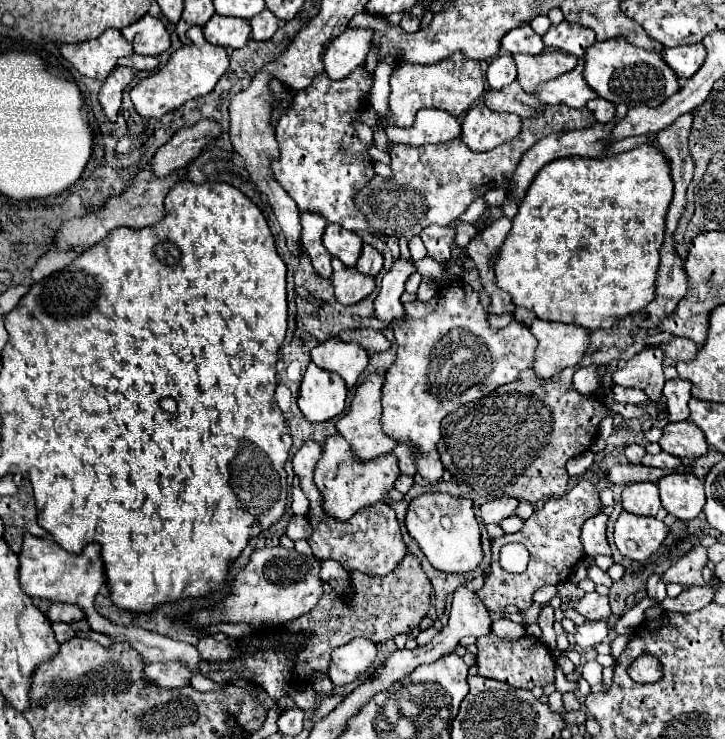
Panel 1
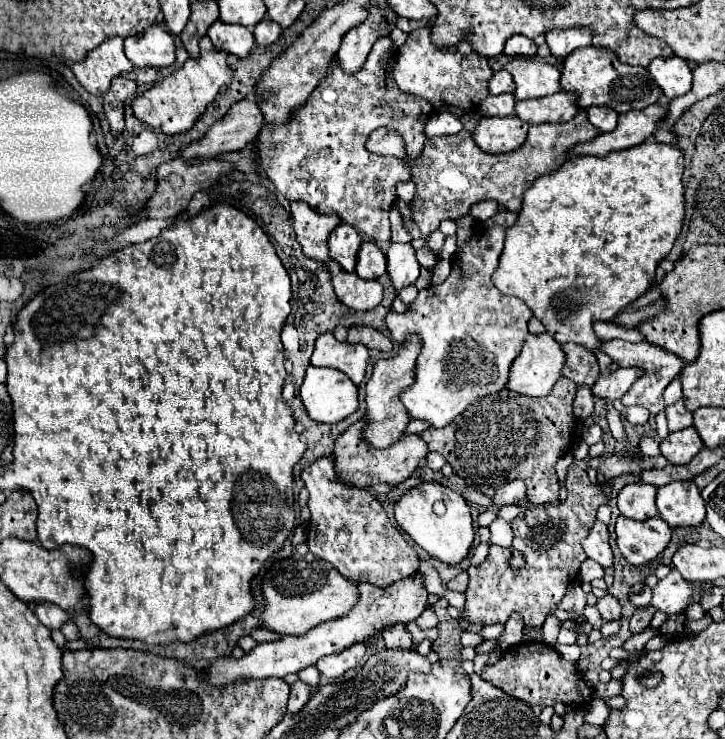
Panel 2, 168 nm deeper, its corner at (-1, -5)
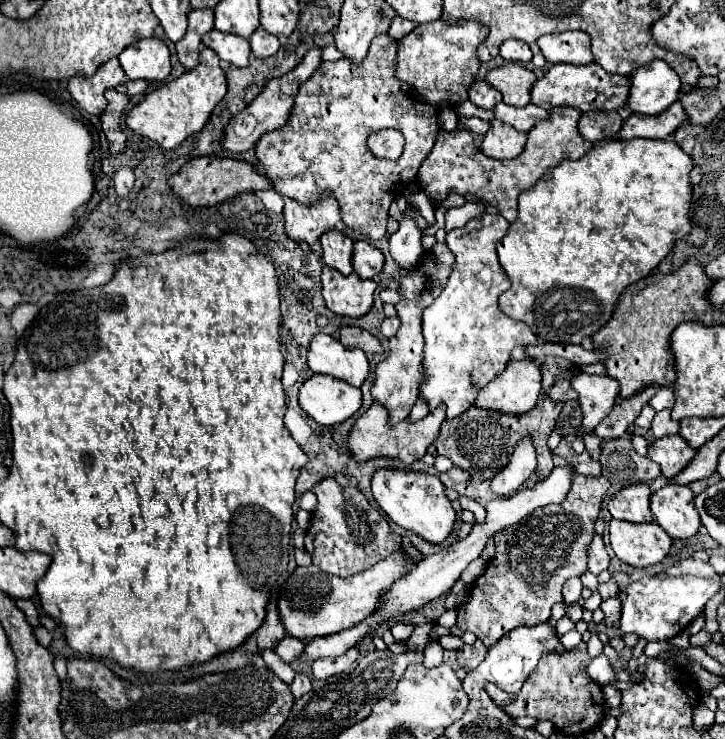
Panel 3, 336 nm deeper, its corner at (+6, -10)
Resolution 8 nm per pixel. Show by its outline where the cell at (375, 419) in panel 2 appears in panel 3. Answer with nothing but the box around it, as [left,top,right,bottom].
[371,243,455,423]

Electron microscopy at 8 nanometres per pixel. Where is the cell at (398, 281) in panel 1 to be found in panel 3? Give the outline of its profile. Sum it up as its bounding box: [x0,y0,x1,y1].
[389,215,425,269]

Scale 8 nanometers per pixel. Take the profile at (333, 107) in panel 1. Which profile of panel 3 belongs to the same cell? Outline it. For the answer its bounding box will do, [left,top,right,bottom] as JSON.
[255,33,439,239]

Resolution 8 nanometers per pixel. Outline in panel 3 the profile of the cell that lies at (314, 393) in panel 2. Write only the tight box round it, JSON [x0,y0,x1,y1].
[299,375,361,427]

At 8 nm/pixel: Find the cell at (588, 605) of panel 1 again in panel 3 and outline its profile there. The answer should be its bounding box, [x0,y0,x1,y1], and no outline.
[601,597,621,627]

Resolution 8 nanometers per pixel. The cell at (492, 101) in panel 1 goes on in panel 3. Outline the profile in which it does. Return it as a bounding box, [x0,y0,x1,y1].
[397,19,493,119]

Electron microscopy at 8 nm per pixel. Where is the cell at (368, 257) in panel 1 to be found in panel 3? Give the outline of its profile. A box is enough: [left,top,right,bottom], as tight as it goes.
[353,241,383,279]

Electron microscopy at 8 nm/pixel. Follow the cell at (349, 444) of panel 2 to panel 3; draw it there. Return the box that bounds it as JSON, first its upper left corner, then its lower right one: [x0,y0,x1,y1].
[349,403,445,465]

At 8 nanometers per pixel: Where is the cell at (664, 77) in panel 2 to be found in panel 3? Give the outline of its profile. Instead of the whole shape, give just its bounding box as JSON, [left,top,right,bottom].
[627,61,681,115]

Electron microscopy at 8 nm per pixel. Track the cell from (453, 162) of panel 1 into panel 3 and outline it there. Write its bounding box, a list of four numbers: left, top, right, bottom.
[417,107,593,223]

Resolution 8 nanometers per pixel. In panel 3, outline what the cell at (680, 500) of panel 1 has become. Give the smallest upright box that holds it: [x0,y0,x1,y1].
[651,483,701,539]

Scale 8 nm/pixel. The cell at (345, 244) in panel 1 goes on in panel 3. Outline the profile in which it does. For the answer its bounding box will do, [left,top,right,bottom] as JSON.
[321,229,353,275]

